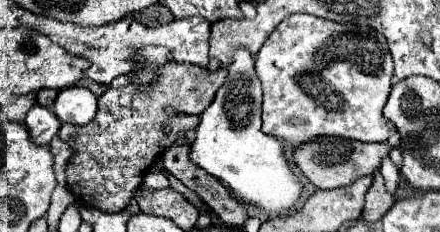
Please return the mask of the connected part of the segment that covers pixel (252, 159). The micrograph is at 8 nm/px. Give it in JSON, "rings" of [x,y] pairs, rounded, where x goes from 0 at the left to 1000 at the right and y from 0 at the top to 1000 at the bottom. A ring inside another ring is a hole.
{"rings":[[[541,203],[527,237],[514,349],[491,392],[486,435],[455,496],[455,539],[441,573],[436,694],[477,754],[495,763],[545,858],[582,884],[609,918],[636,918],[668,892],[686,797],[659,737],[655,694],[632,599],[595,573],[595,375],[577,297],[577,246],[559,203]]]}

